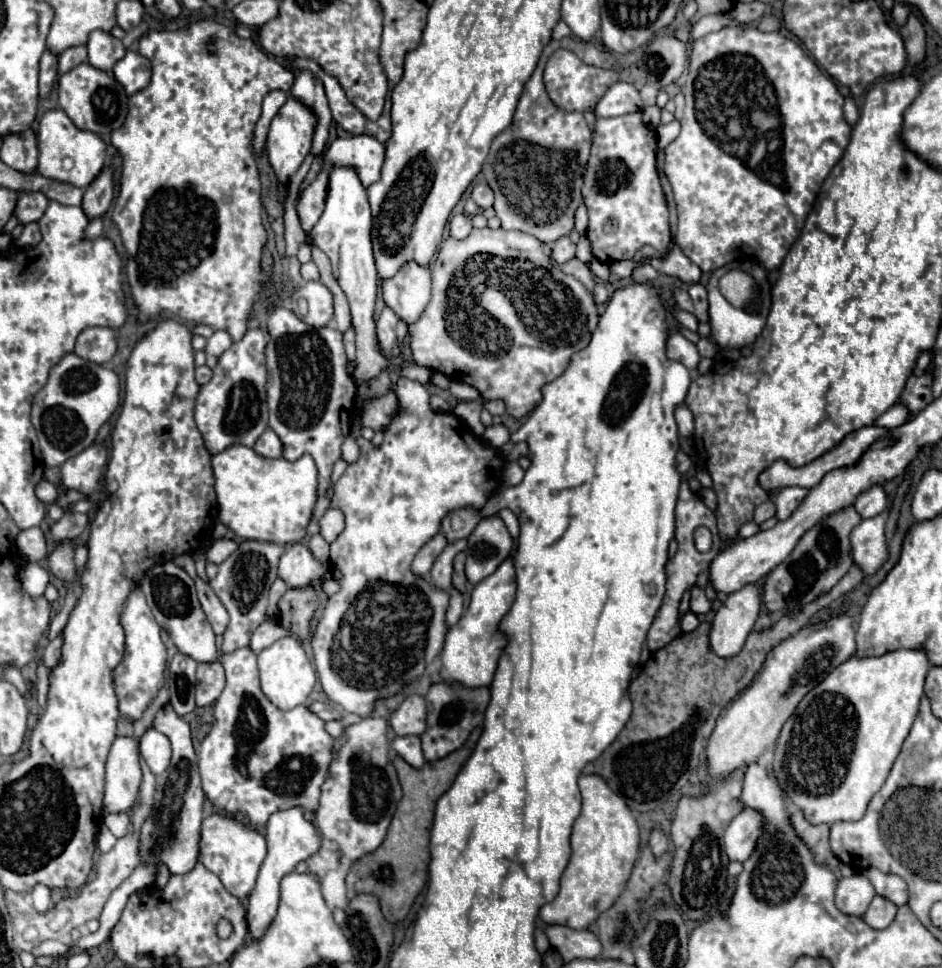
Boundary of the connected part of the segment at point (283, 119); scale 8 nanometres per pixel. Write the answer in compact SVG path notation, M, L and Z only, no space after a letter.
M287 97L287 101L281 105L279 113L273 117L271 125L269 125L269 135L267 135L267 157L269 163L281 183L281 187L287 185L289 177L299 169L299 165L303 163L305 155L311 149L311 141L313 141L313 133L317 127L317 115L311 111L311 107L307 107L305 103L301 103L295 97Z

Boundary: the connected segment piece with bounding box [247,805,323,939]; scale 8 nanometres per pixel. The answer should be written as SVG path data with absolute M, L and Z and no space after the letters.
M299 805L291 807L287 811L273 813L265 825L265 837L267 837L267 857L261 865L257 885L249 895L249 907L247 907L247 923L249 923L249 933L253 939L259 939L263 935L263 931L267 929L267 925L271 923L271 919L277 913L281 879L285 875L293 873L297 863L307 861L311 855L315 855L323 841L319 827L305 817L303 807L299 807Z

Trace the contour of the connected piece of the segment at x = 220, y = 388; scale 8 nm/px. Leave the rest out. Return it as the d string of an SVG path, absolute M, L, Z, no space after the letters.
M249 329L241 341L233 343L213 369L213 379L201 385L195 403L195 423L203 435L209 453L219 453L231 443L253 447L255 439L267 429L267 365L265 365L265 331Z

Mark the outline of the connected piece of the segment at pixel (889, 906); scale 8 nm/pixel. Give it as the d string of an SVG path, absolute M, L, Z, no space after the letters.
M877 895L871 901L867 913L863 915L863 921L873 929L885 929L885 927L889 927L893 923L895 913L897 913L897 907L889 899L883 899L883 897Z

